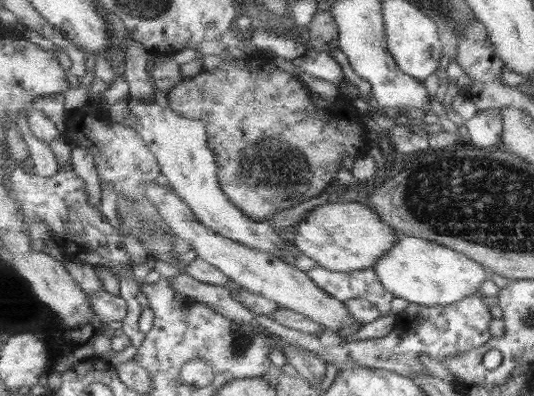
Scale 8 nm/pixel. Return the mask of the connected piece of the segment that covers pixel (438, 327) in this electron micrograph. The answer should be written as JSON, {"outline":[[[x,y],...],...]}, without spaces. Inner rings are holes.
{"outline":[[[476,292],[465,300],[450,305],[427,306],[411,303],[410,306],[397,316],[393,330],[382,338],[366,339],[348,342],[337,333],[319,331],[318,333],[304,333],[297,329],[286,327],[278,323],[274,317],[264,313],[255,313],[256,319],[264,327],[283,337],[285,344],[298,346],[316,353],[327,364],[335,365],[339,370],[361,368],[389,369],[400,375],[412,378],[416,374],[428,374],[426,367],[420,364],[418,355],[426,353],[444,366],[448,366],[448,359],[464,357],[472,353],[473,349],[481,348],[493,339],[490,331],[490,321],[494,319],[490,305],[482,299],[484,294]]]}

